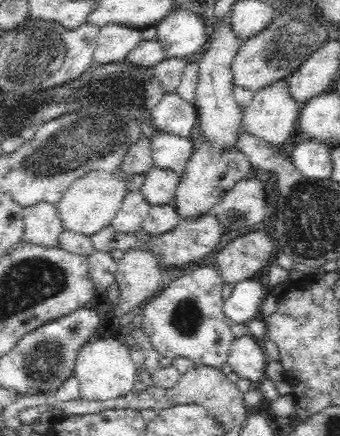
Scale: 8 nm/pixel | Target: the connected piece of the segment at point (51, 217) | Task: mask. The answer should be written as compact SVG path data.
M49 202L23 208L25 224L22 241L46 247L58 247L57 236L64 232L55 205Z

